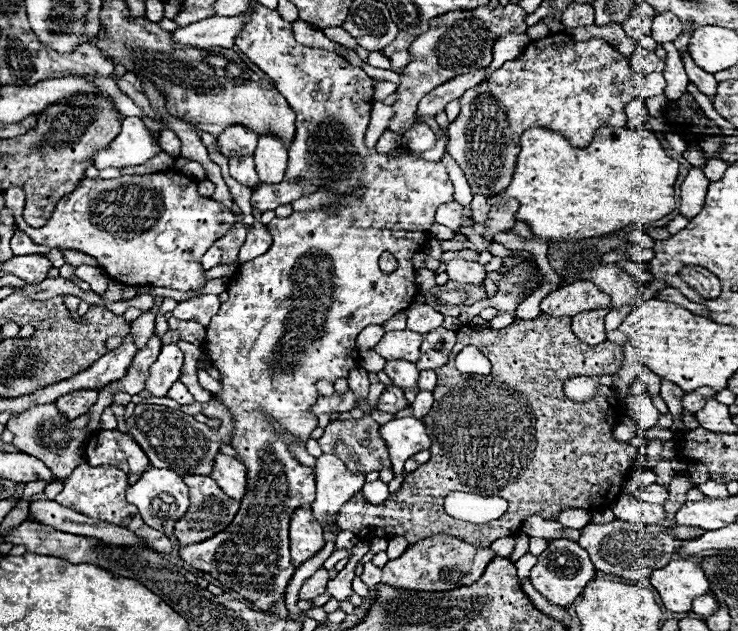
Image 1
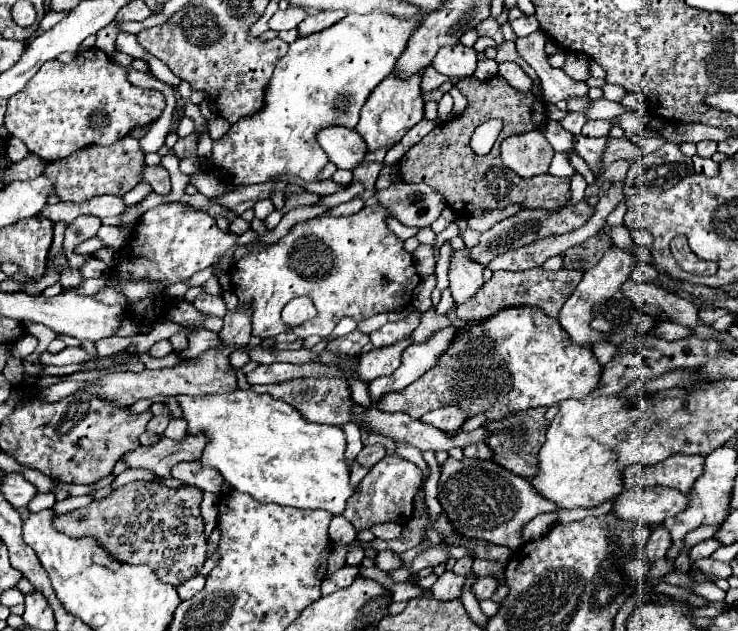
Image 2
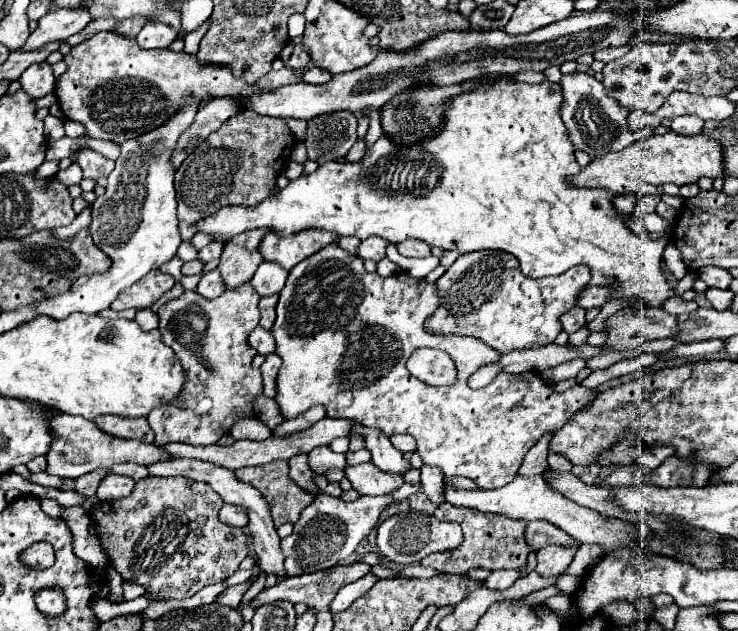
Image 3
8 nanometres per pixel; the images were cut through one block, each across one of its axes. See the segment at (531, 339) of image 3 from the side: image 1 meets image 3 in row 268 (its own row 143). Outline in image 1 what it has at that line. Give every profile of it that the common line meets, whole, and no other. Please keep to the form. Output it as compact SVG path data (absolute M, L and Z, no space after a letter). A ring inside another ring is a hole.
M550 34L542 40L534 40L524 48L520 58L504 62L488 80L480 82L472 90L466 90L460 98L462 110L454 122L450 122L446 154L450 154L456 164L466 174L466 180L472 188L472 194L484 194L488 200L502 194L512 182L512 172L516 166L516 156L520 150L520 136L530 126L540 126L554 130L564 136L572 148L586 148L592 142L592 136L602 126L626 126L624 106L638 98L636 72L628 66L628 60L608 46L604 40L576 42L568 34Z

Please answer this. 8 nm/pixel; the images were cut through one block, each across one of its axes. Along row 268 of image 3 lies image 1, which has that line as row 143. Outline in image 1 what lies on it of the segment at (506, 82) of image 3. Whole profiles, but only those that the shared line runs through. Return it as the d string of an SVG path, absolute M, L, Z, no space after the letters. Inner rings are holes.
M530 128L522 134L520 154L512 184L506 188L506 194L490 200L492 206L502 204L510 198L520 202L516 220L530 224L534 236L552 238L552 240L582 240L608 236L612 232L632 228L636 224L650 224L674 210L674 184L678 178L678 162L672 160L660 140L650 130L630 132L626 128L600 128L594 134L594 140L588 148L576 150L562 136L546 128Z

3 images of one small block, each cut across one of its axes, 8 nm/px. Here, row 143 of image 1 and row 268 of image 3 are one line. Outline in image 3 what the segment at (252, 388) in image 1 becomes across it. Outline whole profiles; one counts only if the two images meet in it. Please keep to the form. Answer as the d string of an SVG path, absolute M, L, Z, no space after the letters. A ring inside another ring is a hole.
M328 244L328 248L322 248L308 260L296 264L280 292L276 306L278 318L272 326L272 335L275 352L283 363L276 378L274 400L278 402L284 420L292 420L312 406L324 406L330 418L354 418L364 426L380 428L386 436L410 434L418 444L424 464L438 466L444 476L466 476L480 488L500 488L516 478L526 452L544 432L556 432L576 410L590 404L596 394L580 384L556 394L536 372L500 372L500 376L496 376L496 380L492 380L486 388L472 390L468 386L468 378L484 364L500 360L500 352L488 348L488 344L476 340L474 336L428 332L424 324L438 304L440 298L436 286L424 278L420 282L406 272L386 278L370 274L364 270L364 262L358 256L348 254L338 244ZM418 348L438 348L448 352L458 368L458 382L454 386L438 388L414 378L406 368L406 362Z

